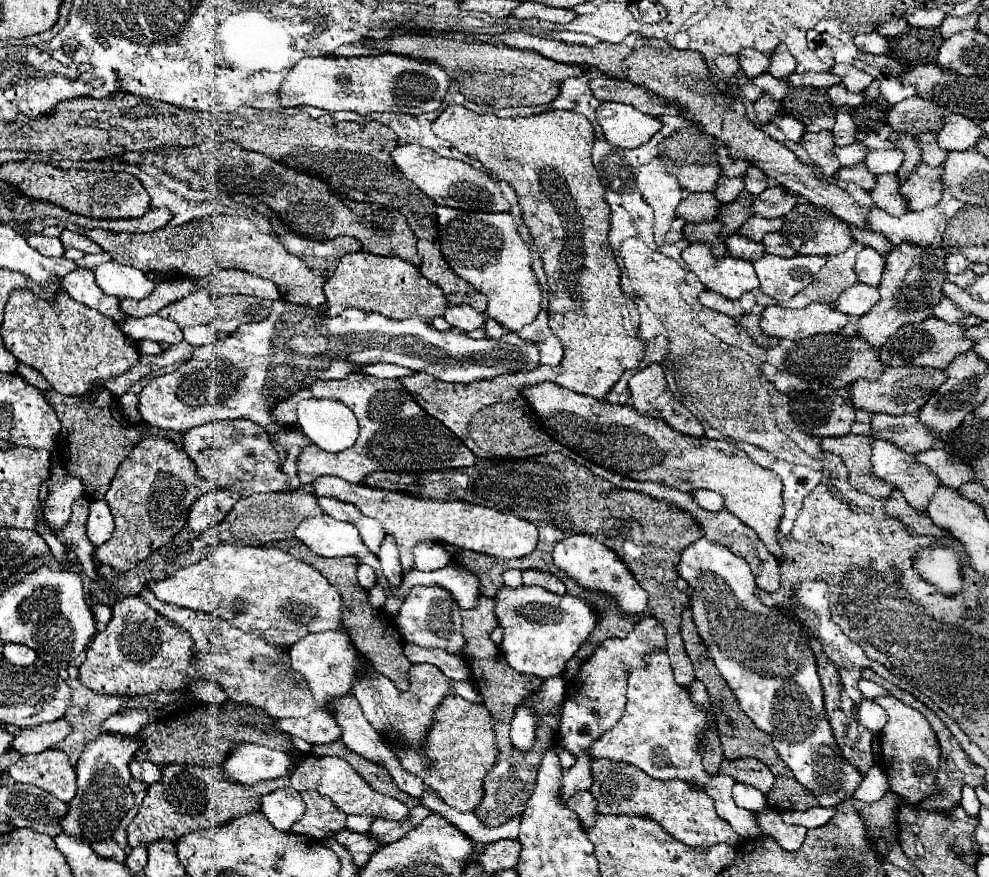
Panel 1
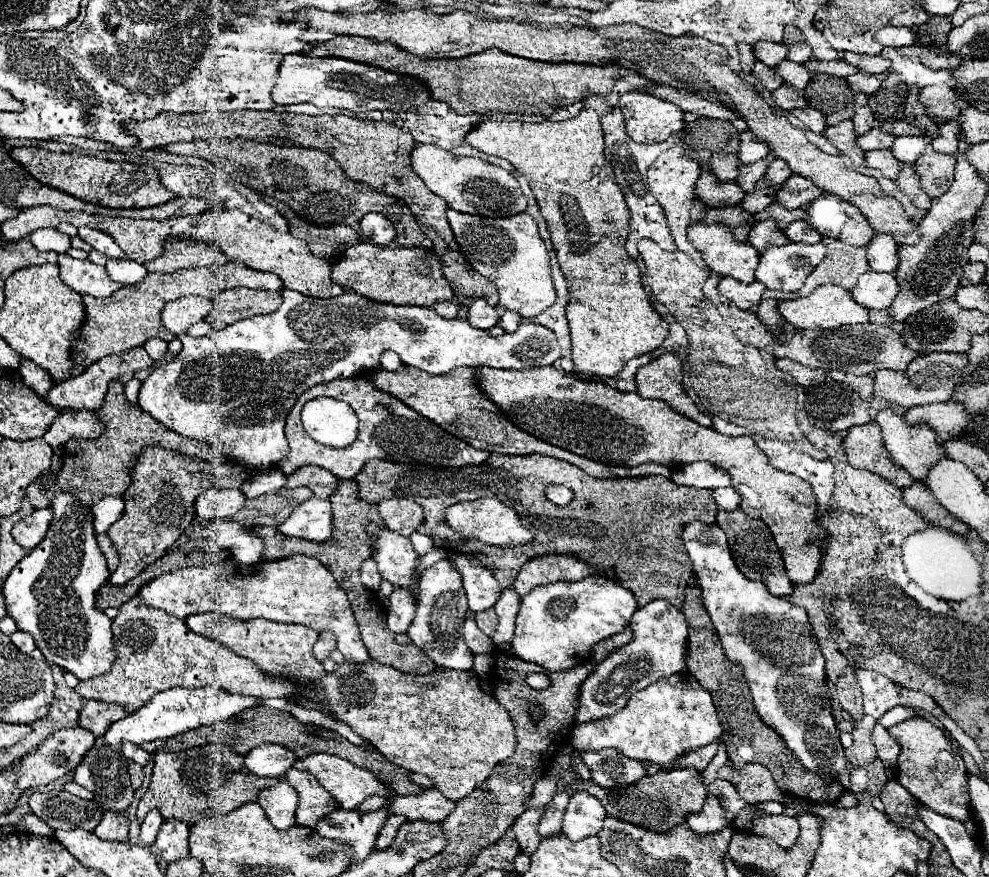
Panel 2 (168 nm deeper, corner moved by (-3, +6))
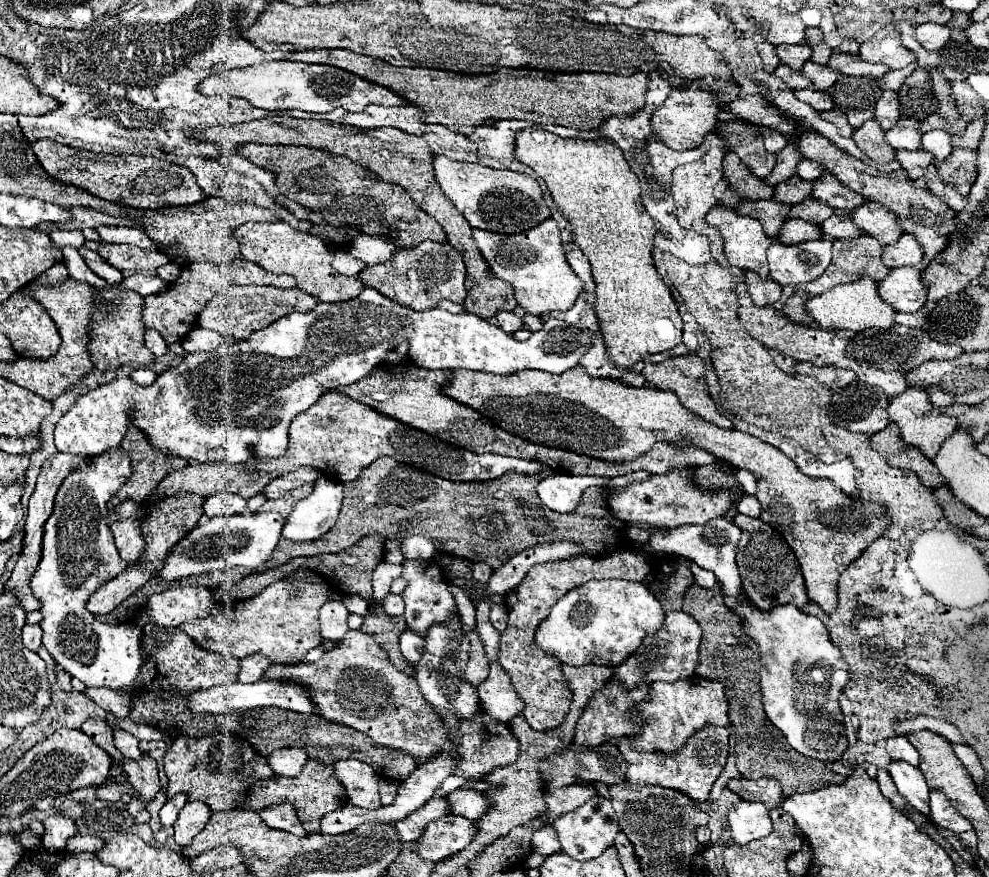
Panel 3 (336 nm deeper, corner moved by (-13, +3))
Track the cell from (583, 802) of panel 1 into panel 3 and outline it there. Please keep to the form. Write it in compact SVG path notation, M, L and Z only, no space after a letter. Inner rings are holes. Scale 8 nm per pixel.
M600 795L592 797L578 809L564 813L562 817L556 817L552 821L552 827L558 833L562 853L570 855L576 861L590 861L590 859L602 855L608 847L614 845L614 839L618 835L618 823L616 823L616 813L612 809L612 803Z

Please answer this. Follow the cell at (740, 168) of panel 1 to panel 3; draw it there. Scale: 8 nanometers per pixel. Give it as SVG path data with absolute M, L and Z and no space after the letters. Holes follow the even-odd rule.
M768 131L764 141L766 141L766 151L768 153L780 153L788 145L788 139L778 131Z

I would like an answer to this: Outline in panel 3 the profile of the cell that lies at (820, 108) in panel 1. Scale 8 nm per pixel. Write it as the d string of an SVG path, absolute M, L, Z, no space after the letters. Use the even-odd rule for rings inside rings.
M838 77L838 81L828 89L836 103L836 109L848 115L854 129L874 117L874 105L882 95L874 77Z

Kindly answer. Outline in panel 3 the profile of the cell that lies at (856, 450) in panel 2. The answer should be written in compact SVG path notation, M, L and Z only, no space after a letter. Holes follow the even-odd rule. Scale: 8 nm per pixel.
M888 423L886 429L872 435L870 443L888 461L888 465L914 471L922 479L922 485L936 489L946 483L946 479L938 473L936 465L930 459L926 459L926 455L922 455L922 451L918 451L916 447L908 447L902 441L900 429L896 423Z

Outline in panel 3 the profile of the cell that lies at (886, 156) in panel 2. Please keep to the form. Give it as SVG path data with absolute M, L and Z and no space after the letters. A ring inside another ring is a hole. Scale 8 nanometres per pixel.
M924 149L896 151L896 161L900 161L902 169L906 169L912 179L920 179L926 173L926 167L934 161L934 157L932 153L926 153Z

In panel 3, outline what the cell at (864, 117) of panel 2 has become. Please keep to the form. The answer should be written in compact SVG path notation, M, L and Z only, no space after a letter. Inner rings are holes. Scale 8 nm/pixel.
M886 89L876 103L876 119L882 125L882 129L892 129L896 121L900 119L900 103L898 103L898 93Z

